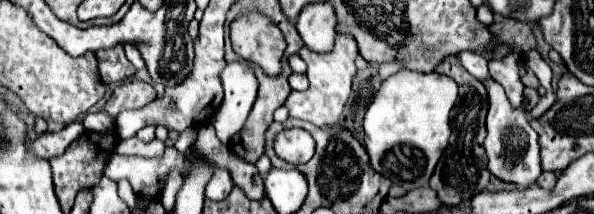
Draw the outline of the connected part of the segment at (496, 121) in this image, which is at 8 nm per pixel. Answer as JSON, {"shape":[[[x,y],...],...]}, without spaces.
{"shape":[[[487,79],[485,81],[487,93],[489,93],[489,113],[487,113],[487,137],[485,137],[485,153],[487,153],[487,169],[491,175],[499,177],[501,181],[515,183],[521,189],[529,189],[537,183],[541,175],[541,157],[539,157],[539,143],[537,143],[537,133],[531,129],[525,113],[521,109],[515,109],[503,87]]]}

